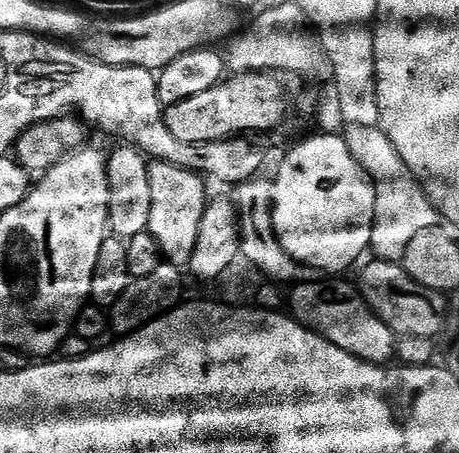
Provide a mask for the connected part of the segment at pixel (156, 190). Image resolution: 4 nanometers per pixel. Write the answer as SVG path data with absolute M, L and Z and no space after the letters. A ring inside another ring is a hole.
M154 160L148 168L148 185L152 191L152 212L148 212L146 229L156 240L163 259L169 265L189 267L192 252L196 252L196 242L200 236L200 222L204 220L206 211L207 183L200 174L188 172L176 164Z

